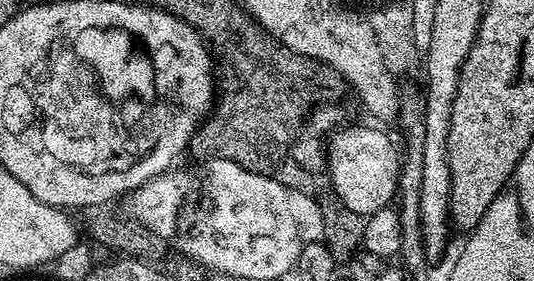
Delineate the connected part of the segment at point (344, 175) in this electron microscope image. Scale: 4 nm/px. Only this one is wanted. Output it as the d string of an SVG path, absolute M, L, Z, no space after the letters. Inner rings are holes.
M364 124L346 127L341 127L327 145L328 177L332 180L332 191L342 207L367 218L370 214L389 207L397 199L401 163L398 148L396 150L392 145L392 140L383 132L383 127L367 128Z

